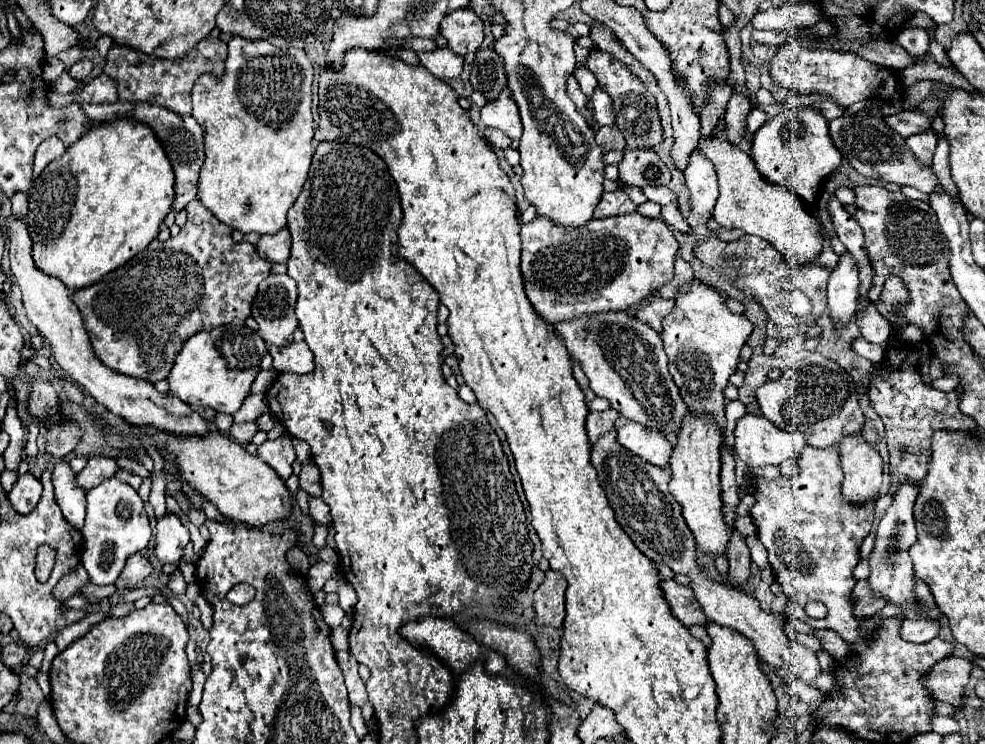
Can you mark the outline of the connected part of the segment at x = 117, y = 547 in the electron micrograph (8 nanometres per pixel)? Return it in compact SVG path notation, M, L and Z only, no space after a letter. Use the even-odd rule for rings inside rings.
M112 477L98 487L86 493L88 507L86 507L86 523L82 527L84 535L84 553L82 553L82 567L86 569L90 583L94 585L112 585L124 563L130 555L142 551L150 543L150 521L144 513L144 503L132 487L124 481Z

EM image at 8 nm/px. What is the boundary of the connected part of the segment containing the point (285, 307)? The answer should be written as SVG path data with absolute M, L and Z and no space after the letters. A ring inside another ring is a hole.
M270 275L258 285L258 293L252 303L252 317L258 321L260 325L258 333L266 343L278 345L278 347L292 343L292 333L298 327L298 319L294 315L296 297L298 297L296 283L288 275Z

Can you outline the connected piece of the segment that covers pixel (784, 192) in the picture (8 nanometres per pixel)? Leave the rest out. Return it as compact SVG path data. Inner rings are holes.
M716 137L710 141L702 141L700 149L708 159L712 159L718 175L720 197L712 213L716 223L726 229L744 229L748 235L766 239L778 253L782 253L788 267L800 269L804 265L818 263L824 235L820 233L818 221L798 205L792 191L766 181L756 169L752 157L730 141Z

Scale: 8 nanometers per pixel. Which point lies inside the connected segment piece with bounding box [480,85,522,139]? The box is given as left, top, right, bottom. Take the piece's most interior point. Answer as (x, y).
(502, 113)

